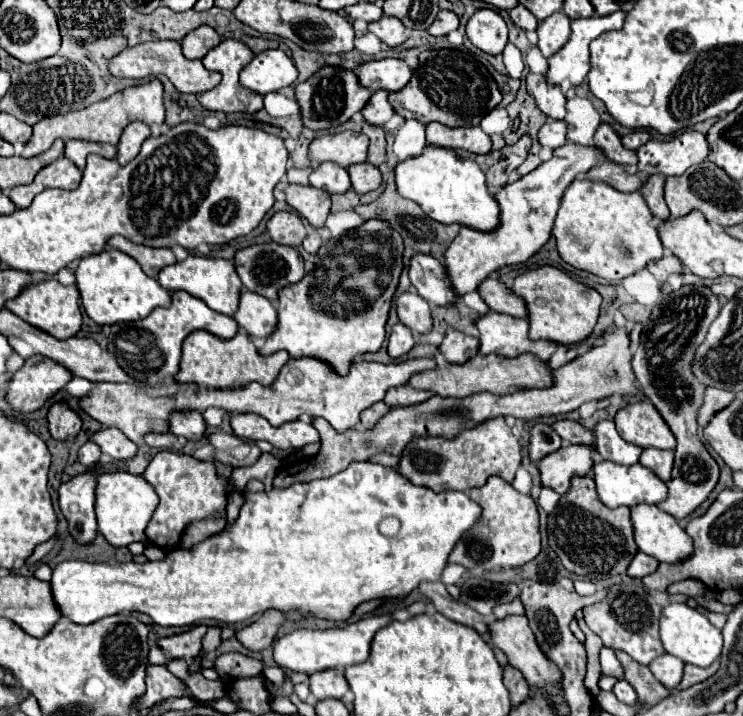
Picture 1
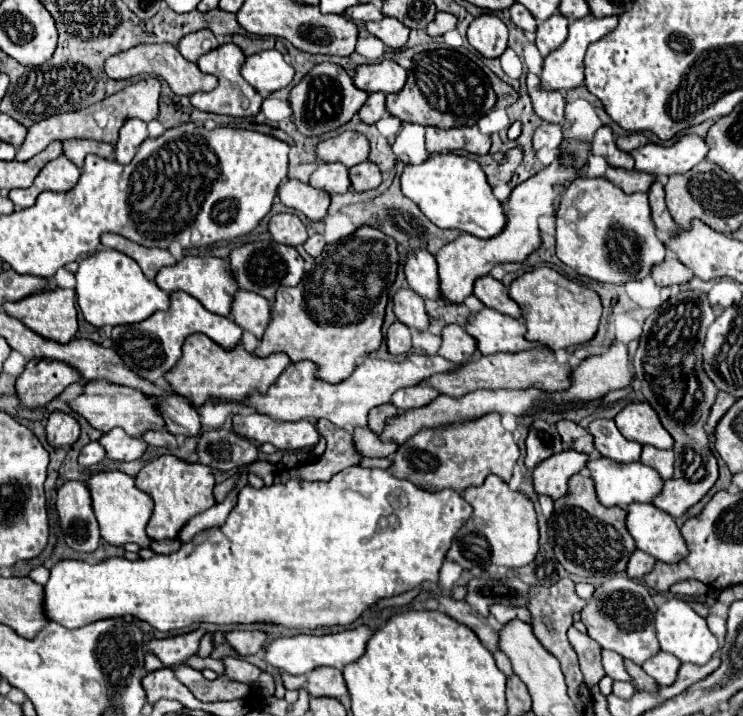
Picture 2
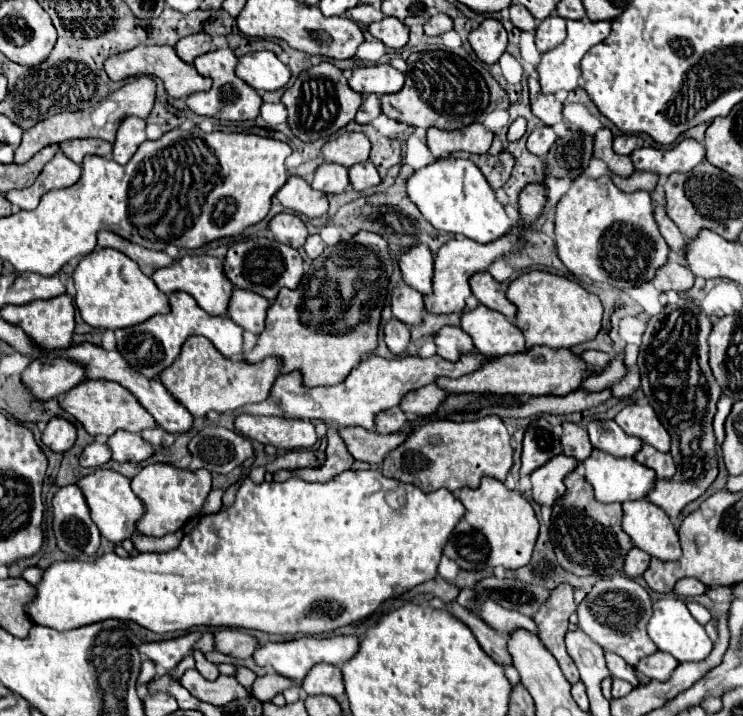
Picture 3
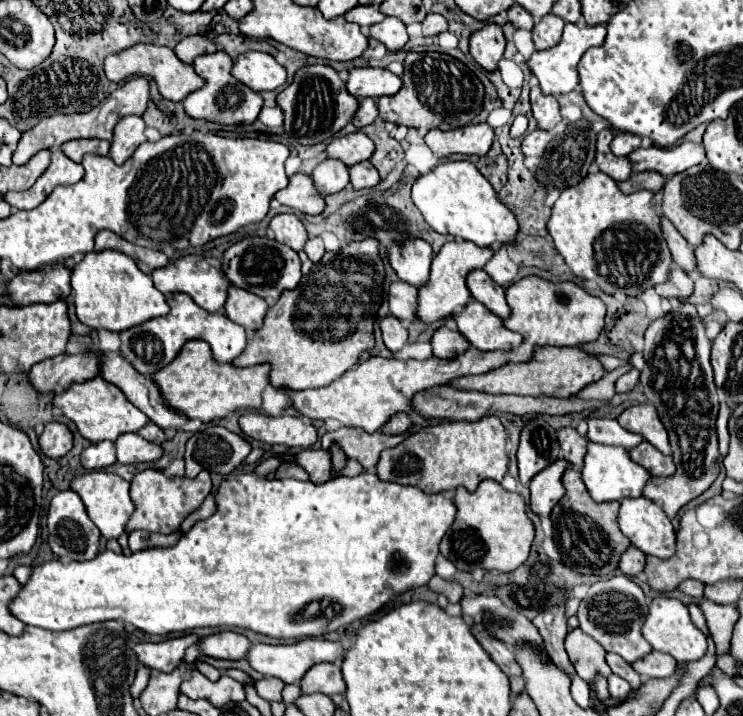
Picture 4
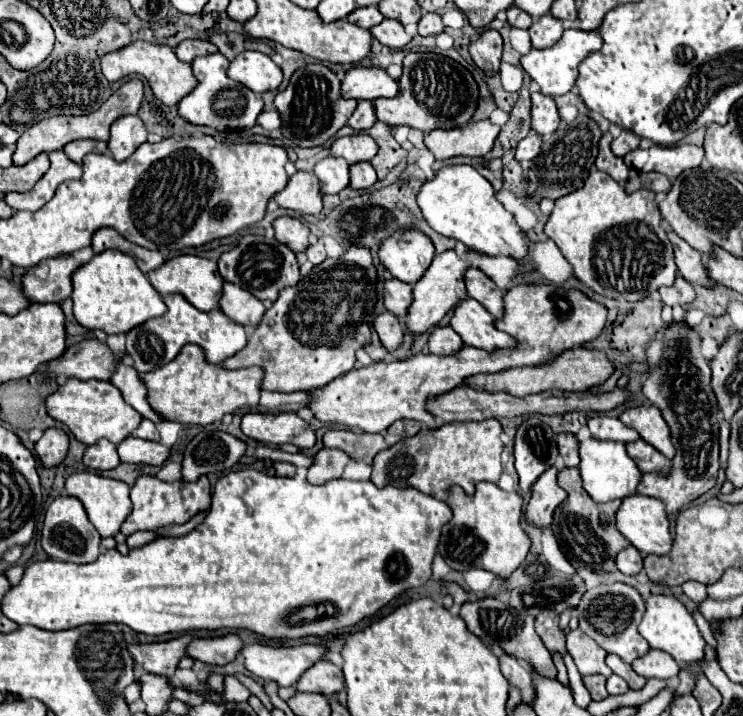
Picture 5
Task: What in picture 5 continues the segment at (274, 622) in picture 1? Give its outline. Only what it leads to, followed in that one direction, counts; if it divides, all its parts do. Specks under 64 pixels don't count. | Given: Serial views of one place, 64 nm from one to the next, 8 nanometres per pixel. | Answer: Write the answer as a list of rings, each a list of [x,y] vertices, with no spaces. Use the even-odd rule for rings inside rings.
[[[226,634],[220,638],[200,638],[192,640],[186,646],[186,656],[210,666],[224,666],[238,658],[242,646],[244,642],[234,634]]]

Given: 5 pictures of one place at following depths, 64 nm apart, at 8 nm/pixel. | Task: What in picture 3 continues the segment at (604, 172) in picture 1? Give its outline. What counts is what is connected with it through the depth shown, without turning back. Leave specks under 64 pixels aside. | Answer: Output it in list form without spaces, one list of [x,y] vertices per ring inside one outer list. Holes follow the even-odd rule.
[[[634,172],[630,178],[620,178],[620,176],[612,176],[614,184],[624,190],[624,192],[636,192],[636,190],[646,190],[652,192],[656,188],[658,182],[658,174],[654,172]]]

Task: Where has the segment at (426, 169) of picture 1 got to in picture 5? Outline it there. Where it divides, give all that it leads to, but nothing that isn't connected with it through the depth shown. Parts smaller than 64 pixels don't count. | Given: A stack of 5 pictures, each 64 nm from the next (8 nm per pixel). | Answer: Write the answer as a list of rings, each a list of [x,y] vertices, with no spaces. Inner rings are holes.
[[[444,166],[418,192],[418,206],[428,224],[442,236],[460,240],[464,246],[486,256],[510,256],[524,260],[528,256],[526,234],[516,224],[514,216],[496,200],[488,180],[472,166]]]

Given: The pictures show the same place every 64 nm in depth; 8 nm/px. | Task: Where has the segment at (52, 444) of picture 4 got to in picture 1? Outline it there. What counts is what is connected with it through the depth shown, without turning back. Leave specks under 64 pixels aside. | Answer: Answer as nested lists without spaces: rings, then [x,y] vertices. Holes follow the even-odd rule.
[[[54,404],[48,412],[48,430],[54,440],[76,438],[82,428],[82,420],[66,404]]]

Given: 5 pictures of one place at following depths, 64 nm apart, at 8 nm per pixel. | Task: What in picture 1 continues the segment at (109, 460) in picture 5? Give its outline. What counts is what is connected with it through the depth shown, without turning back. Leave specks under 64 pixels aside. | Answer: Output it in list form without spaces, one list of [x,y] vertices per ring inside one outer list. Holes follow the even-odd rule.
[[[86,442],[82,448],[80,448],[80,452],[78,452],[78,460],[80,460],[80,464],[84,464],[84,466],[92,466],[92,464],[96,464],[98,460],[100,460],[100,448],[94,444],[94,442]]]

